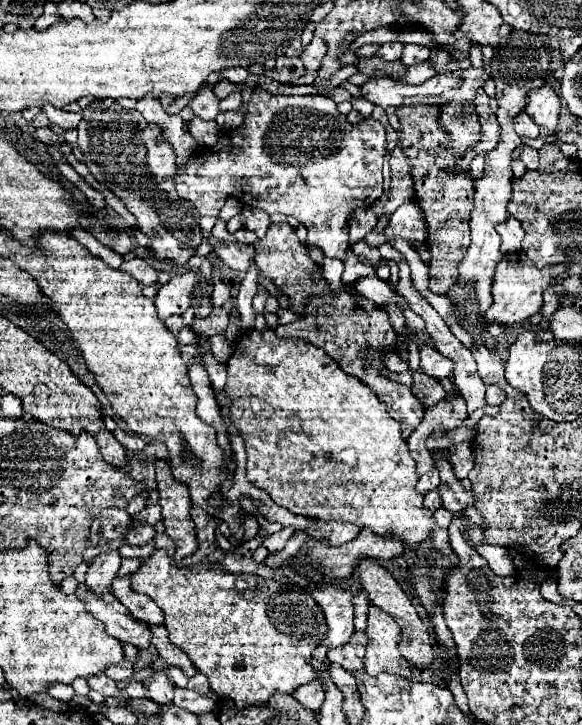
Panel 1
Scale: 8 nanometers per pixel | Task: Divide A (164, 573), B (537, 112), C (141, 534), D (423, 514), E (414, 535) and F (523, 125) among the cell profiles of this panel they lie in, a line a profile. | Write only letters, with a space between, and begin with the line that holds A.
A
B
C
D E
F

